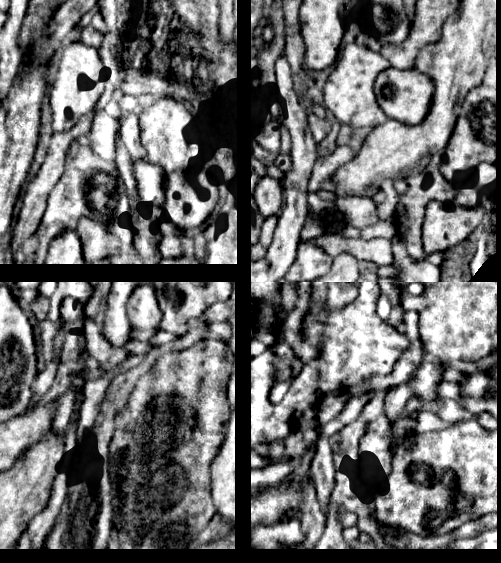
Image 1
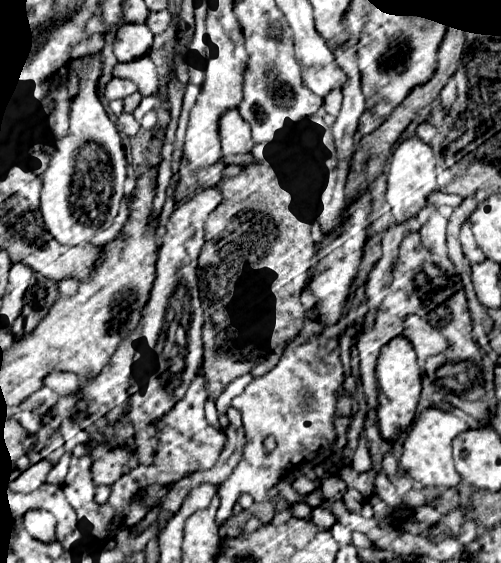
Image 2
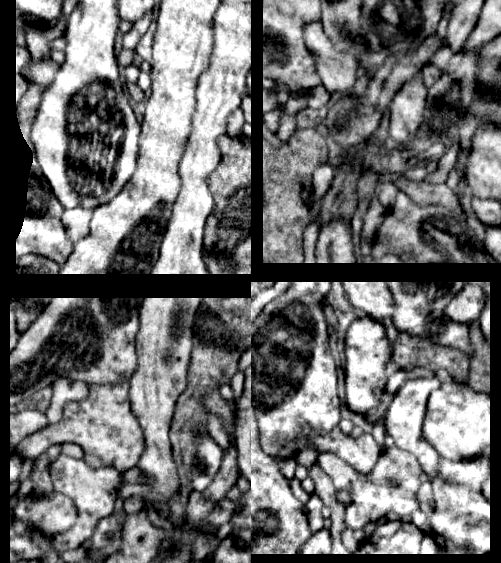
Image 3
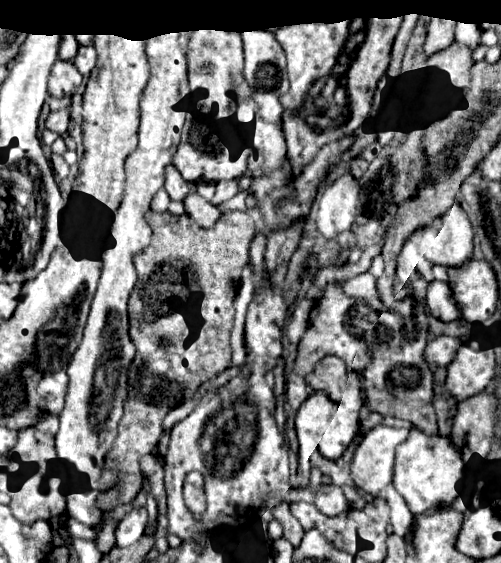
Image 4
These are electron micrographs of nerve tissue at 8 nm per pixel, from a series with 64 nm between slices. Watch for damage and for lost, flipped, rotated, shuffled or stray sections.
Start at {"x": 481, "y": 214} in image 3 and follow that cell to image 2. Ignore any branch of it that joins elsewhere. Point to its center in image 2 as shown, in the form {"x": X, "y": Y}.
{"x": 470, "y": 248}

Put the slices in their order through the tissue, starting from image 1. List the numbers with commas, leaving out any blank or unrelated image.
1, 2, 4, 3

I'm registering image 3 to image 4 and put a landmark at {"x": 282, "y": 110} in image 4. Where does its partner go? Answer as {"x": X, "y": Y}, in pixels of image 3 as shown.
{"x": 352, "y": 21}

